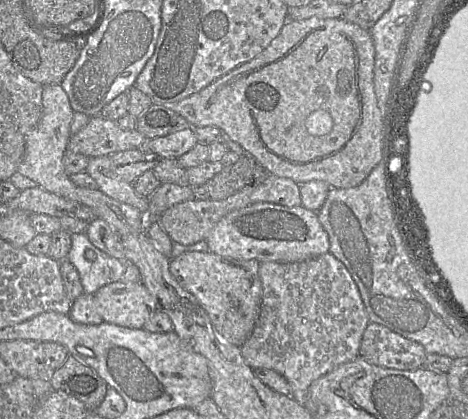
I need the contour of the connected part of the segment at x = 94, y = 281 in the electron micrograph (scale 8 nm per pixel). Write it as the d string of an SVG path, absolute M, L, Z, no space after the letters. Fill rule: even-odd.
M71 233L68 260L76 269L83 290L93 295L102 286L117 282L125 271L125 261L114 258L93 245L86 234ZM86 250L96 254L94 261L85 258Z

